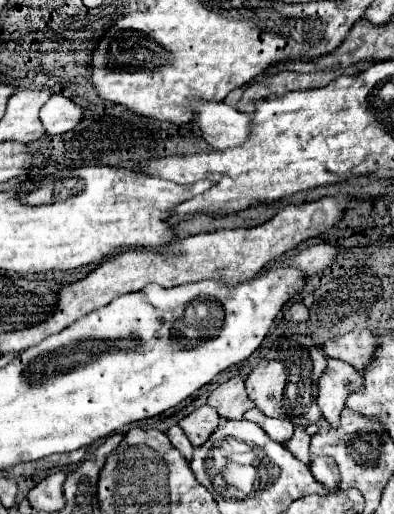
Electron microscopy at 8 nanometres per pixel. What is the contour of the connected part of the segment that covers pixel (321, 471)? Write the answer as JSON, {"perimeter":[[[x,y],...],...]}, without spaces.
{"perimeter":[[[314,457],[310,461],[310,471],[314,473],[316,481],[322,483],[326,489],[338,487],[338,469],[332,457]]]}

